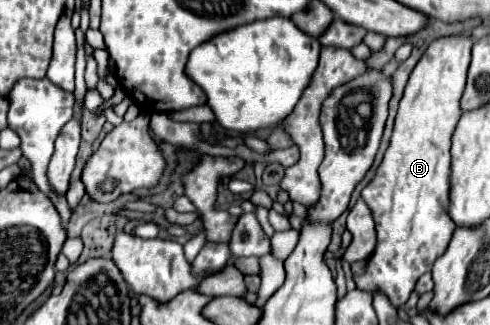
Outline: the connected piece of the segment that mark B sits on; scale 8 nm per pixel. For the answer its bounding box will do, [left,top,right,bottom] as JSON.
[355,35,473,307]

